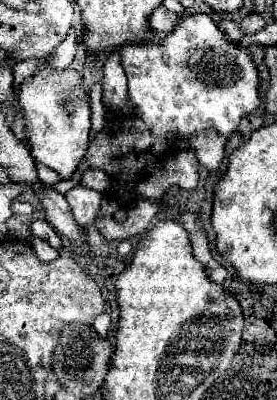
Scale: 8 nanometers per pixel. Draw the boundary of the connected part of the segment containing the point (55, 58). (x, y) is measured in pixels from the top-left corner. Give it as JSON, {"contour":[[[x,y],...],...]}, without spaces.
{"contour":[[[71,27],[69,35],[63,39],[63,43],[57,45],[57,51],[51,55],[51,57],[45,57],[43,61],[57,67],[57,69],[63,69],[63,67],[69,67],[71,61],[75,59],[75,51],[77,51],[77,45],[79,45],[79,35],[77,35],[77,29]]]}

